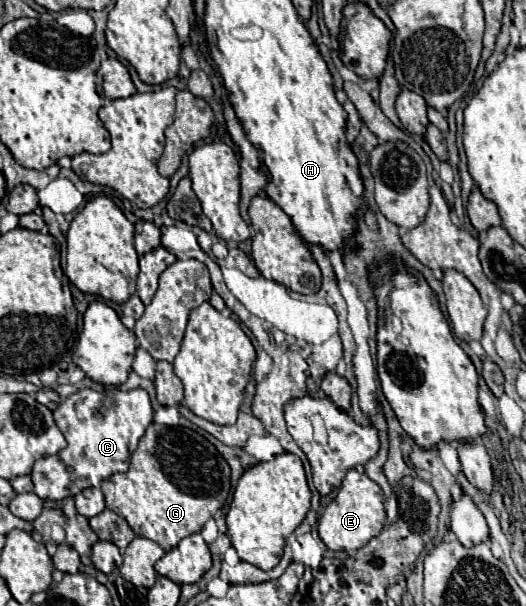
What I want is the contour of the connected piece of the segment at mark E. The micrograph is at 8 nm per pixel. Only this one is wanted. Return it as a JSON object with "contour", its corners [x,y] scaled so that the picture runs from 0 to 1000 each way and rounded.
{"contour":[[[662,776],[650,789],[646,809],[639,822],[620,835],[608,861],[605,861],[605,881],[612,894],[627,908],[681,908],[696,901],[711,884],[719,884],[734,865],[734,838],[730,838],[730,815],[726,805],[707,795],[692,779]]]}

